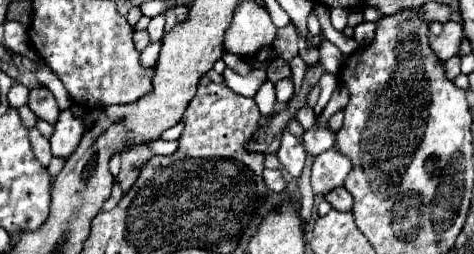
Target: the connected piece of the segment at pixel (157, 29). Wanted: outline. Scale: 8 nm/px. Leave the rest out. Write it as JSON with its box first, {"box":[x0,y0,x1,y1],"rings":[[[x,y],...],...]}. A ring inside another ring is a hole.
{"box":[147,16,165,42],"rings":[[[155,16],[155,18],[151,18],[151,22],[149,22],[149,26],[147,26],[147,30],[149,30],[149,34],[151,34],[151,42],[163,38],[163,22],[165,22],[165,16]]]}

